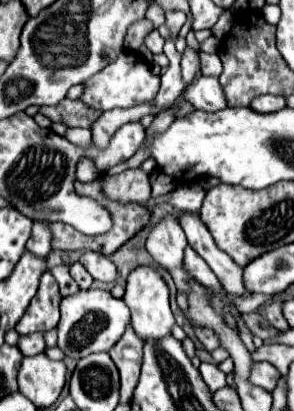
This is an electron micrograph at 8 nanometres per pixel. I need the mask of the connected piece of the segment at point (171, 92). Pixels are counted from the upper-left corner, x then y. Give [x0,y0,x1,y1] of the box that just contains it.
[152,40,186,108]

